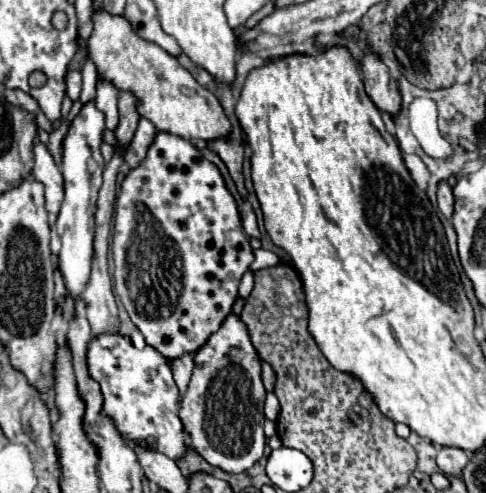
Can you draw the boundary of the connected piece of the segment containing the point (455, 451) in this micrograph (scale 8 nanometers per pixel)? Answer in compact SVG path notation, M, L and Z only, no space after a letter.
M440 447L436 463L446 475L460 475L468 463L468 453L458 447Z

